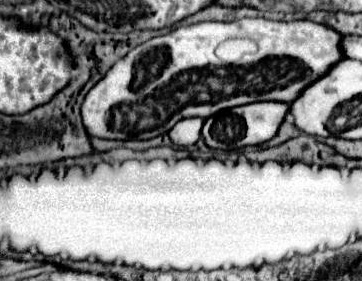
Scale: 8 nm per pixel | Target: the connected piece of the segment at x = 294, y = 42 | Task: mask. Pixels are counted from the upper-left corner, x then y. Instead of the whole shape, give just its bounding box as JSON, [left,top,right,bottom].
[82,19,344,139]

